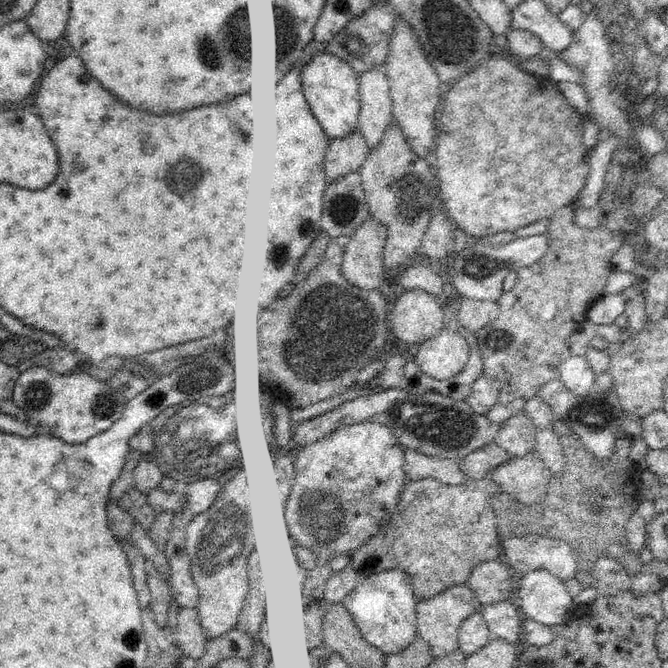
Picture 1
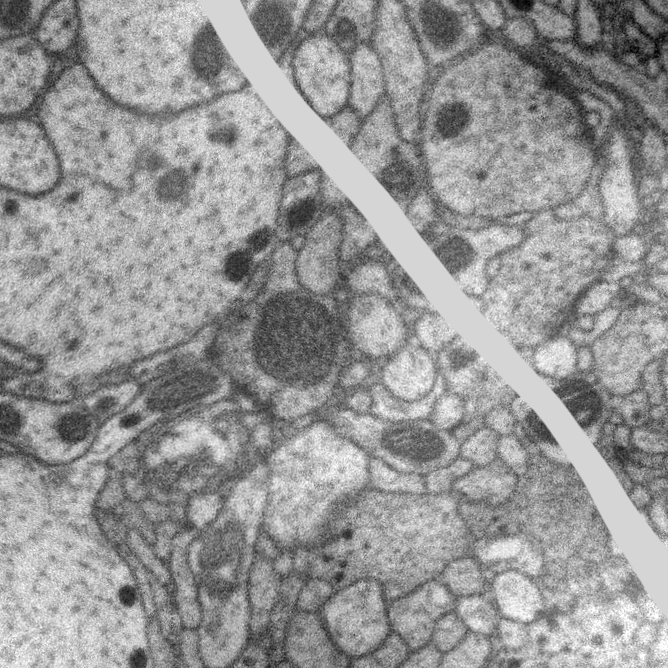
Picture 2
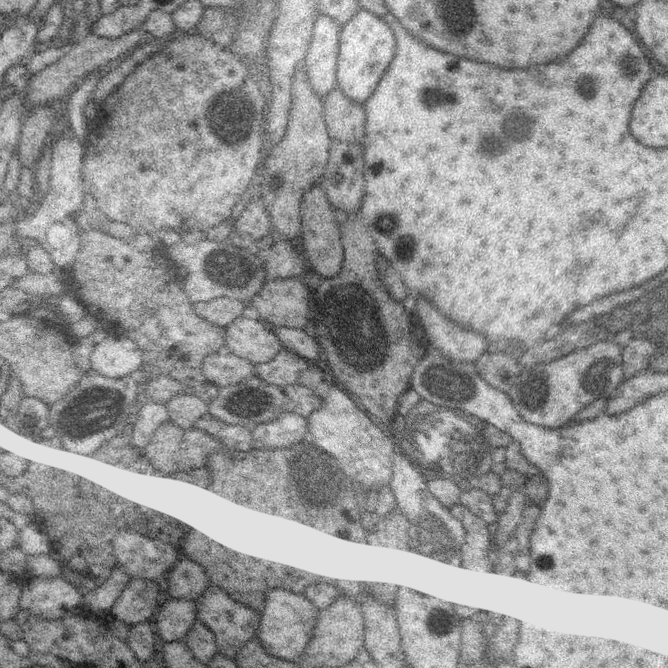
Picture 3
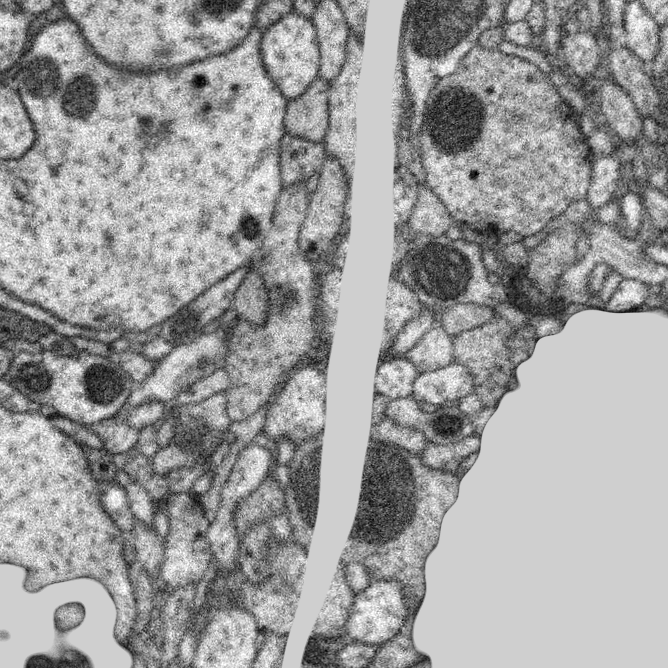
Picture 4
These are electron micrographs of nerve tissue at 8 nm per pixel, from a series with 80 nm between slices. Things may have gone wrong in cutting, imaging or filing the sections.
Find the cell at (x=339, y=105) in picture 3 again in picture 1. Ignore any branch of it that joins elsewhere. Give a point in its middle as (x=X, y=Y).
(x=344, y=156)

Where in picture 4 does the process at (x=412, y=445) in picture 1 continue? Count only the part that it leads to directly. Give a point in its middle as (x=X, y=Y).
(x=448, y=425)

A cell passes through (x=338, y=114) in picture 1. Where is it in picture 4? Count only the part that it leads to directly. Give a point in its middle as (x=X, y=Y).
(x=291, y=50)

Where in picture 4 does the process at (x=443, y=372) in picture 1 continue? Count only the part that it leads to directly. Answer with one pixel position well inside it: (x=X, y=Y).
(x=437, y=350)

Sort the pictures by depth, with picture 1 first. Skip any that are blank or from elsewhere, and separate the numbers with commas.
1, 2, 3, 4

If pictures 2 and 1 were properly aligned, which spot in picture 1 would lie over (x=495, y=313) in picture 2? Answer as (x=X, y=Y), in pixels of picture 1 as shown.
(x=509, y=320)

